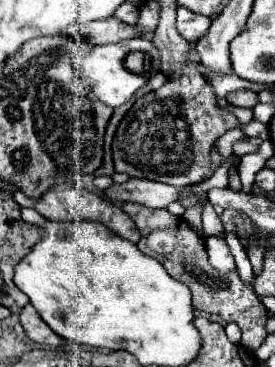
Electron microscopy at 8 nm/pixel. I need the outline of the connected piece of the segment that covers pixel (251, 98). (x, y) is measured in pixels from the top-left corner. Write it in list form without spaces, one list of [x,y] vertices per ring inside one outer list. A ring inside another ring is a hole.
[[[235,90],[227,94],[227,102],[239,108],[253,108],[259,100],[257,100],[257,92],[253,90]]]

